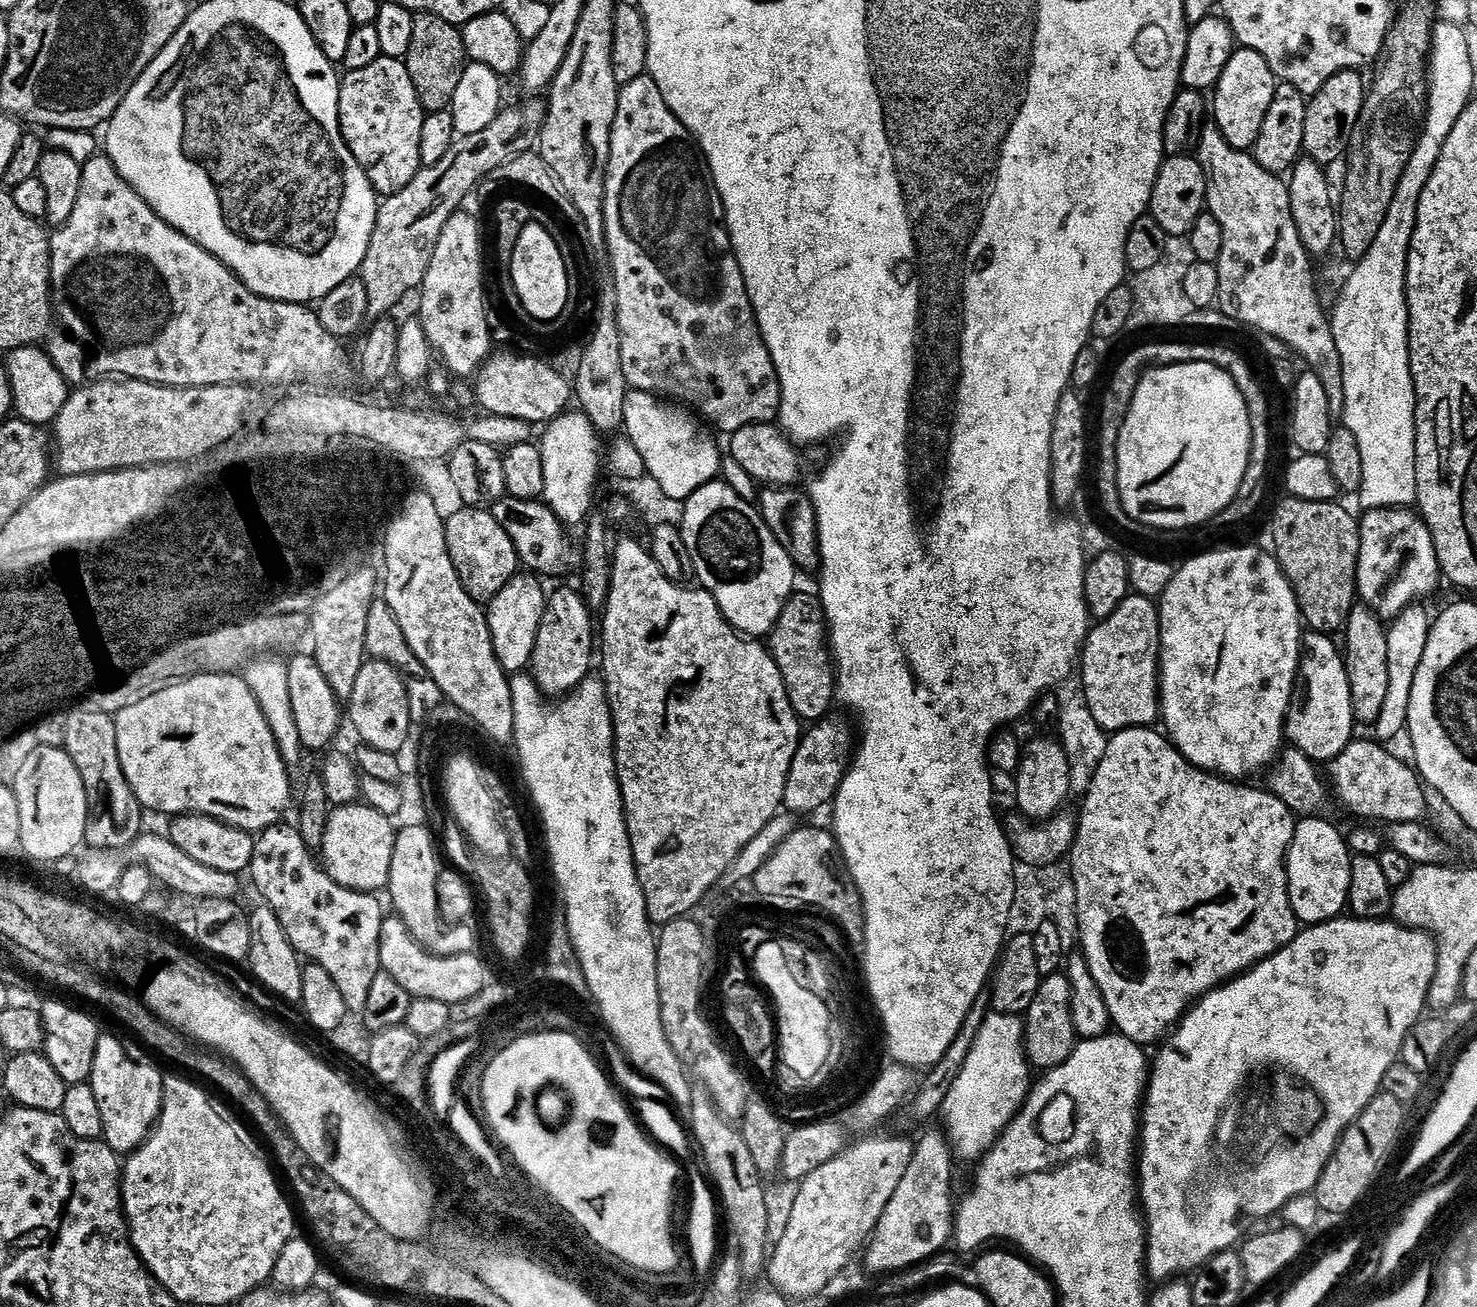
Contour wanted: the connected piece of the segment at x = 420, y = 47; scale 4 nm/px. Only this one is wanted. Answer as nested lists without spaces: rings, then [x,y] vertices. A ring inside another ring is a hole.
[[[421,10],[412,17],[410,48],[404,61],[425,111],[445,111],[453,98],[467,61],[463,33],[455,25],[438,18],[432,12]]]

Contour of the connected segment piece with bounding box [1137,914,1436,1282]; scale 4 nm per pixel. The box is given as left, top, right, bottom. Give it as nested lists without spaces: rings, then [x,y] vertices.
[[[1344,914],[1333,920],[1323,920],[1320,924],[1309,924],[1301,927],[1299,929],[1301,932],[1296,937],[1293,935],[1287,943],[1277,948],[1271,956],[1265,956],[1263,959],[1257,960],[1247,970],[1240,972],[1227,982],[1213,988],[1211,992],[1205,992],[1203,996],[1199,997],[1184,1012],[1175,1027],[1167,1033],[1163,1043],[1155,1049],[1155,1051],[1157,1050],[1156,1057],[1152,1056],[1150,1060],[1150,1071],[1146,1081],[1146,1091],[1142,1097],[1142,1111],[1138,1121],[1137,1173],[1138,1200],[1142,1205],[1142,1219],[1146,1229],[1146,1272],[1151,1279],[1153,1276],[1156,1282],[1164,1282],[1169,1278],[1184,1274],[1180,1272],[1189,1271],[1188,1273],[1191,1273],[1200,1267],[1201,1264],[1204,1264],[1216,1252],[1229,1251],[1242,1236],[1242,1226],[1232,1226],[1234,1218],[1242,1210],[1248,1210],[1248,1212],[1244,1212],[1245,1222],[1255,1221],[1258,1216],[1268,1216],[1271,1212],[1278,1210],[1280,1212],[1294,1198],[1315,1191],[1316,1184],[1320,1180],[1319,1176],[1264,1176],[1264,1172],[1260,1172],[1258,1162],[1249,1163],[1246,1172],[1238,1177],[1226,1176],[1226,1178],[1222,1178],[1218,1176],[1214,1188],[1212,1188],[1210,1180],[1206,1180],[1206,1176],[1198,1176],[1200,1164],[1202,1164],[1202,1158],[1204,1158],[1202,1152],[1206,1150],[1203,1143],[1210,1142],[1208,1135],[1209,1132],[1212,1132],[1212,1125],[1213,1121],[1216,1120],[1217,1109],[1224,1104],[1225,1096],[1228,1094],[1228,1091],[1231,1091],[1232,1064],[1248,1064],[1250,1066],[1269,1064],[1269,1066],[1276,1066],[1280,1060],[1284,1060],[1280,1067],[1281,1069],[1295,1074],[1308,1087],[1313,1088],[1316,1095],[1320,1098],[1324,1109],[1324,1116],[1321,1117],[1311,1132],[1307,1133],[1303,1138],[1290,1143],[1286,1152],[1288,1156],[1294,1157],[1296,1165],[1300,1164],[1300,1168],[1316,1168],[1316,1172],[1319,1172],[1320,1175],[1325,1164],[1328,1162],[1330,1153],[1335,1150],[1336,1141],[1339,1140],[1340,1135],[1347,1130],[1348,1126],[1360,1116],[1366,1105],[1385,1087],[1389,1070],[1397,1063],[1410,1033],[1417,1027],[1421,1017],[1425,1015],[1423,1012],[1428,1004],[1428,990],[1432,985],[1432,979],[1436,973],[1435,939],[1429,933],[1421,931],[1418,928],[1408,928],[1403,924],[1396,923],[1395,919],[1387,919],[1368,918],[1363,920]]]

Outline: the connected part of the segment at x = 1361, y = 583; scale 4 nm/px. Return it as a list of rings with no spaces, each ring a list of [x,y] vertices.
[[[1370,508],[1359,517],[1360,549],[1356,563],[1356,591],[1359,599],[1381,618],[1395,617],[1401,609],[1423,601],[1442,580],[1440,563],[1436,557],[1434,538],[1424,517],[1408,508]]]

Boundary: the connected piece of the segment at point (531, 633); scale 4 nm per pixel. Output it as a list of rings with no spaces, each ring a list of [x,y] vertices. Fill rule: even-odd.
[[[527,575],[513,576],[486,604],[488,629],[494,646],[494,654],[499,658],[505,673],[508,674],[529,667],[536,641],[536,631],[540,625],[540,617],[544,614],[546,591],[544,592],[543,586],[536,581],[539,579],[535,575]]]

